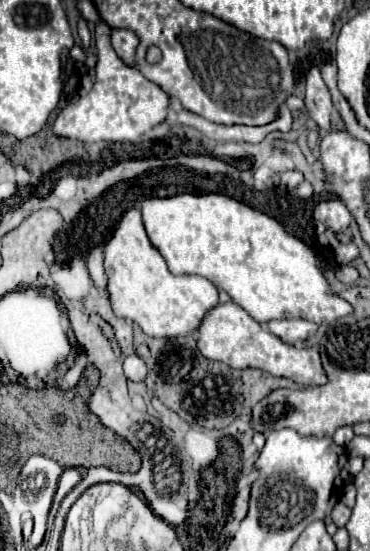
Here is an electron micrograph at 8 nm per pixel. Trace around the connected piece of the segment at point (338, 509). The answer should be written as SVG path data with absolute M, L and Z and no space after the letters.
M339 502L339 504L333 508L333 512L331 512L331 518L333 518L333 522L335 522L337 528L345 526L347 520L349 520L349 516L351 516L351 510L349 510L343 502Z

